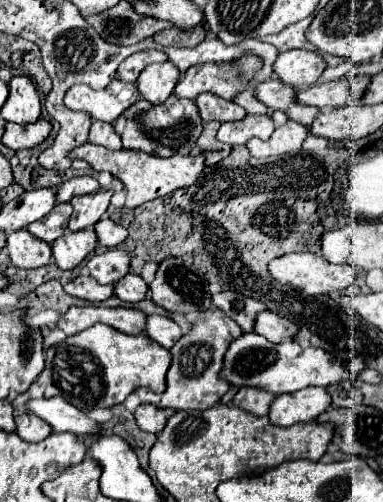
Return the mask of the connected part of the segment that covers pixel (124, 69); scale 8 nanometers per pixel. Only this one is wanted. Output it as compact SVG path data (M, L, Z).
M144 50L144 52L136 52L132 56L128 56L120 66L118 66L118 78L122 82L136 82L138 74L152 62L166 62L168 56L160 50Z

